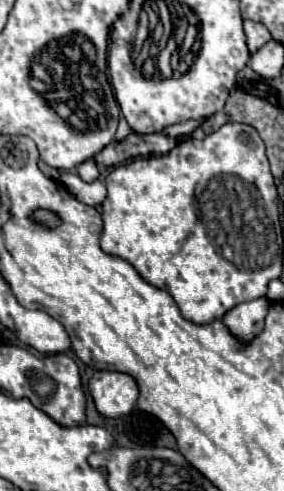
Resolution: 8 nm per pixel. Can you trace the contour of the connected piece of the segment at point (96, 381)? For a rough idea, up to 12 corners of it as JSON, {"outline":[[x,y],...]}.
{"outline":[[94,372],[88,392],[106,418],[130,414],[136,380],[122,372]]}

